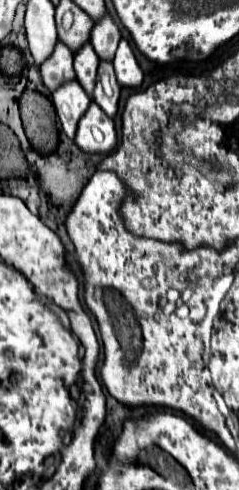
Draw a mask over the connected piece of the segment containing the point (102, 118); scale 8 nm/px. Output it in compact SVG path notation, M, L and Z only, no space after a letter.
M96 102L90 104L88 112L80 120L76 144L86 154L110 154L118 144L114 122L100 110L100 106L96 106Z

